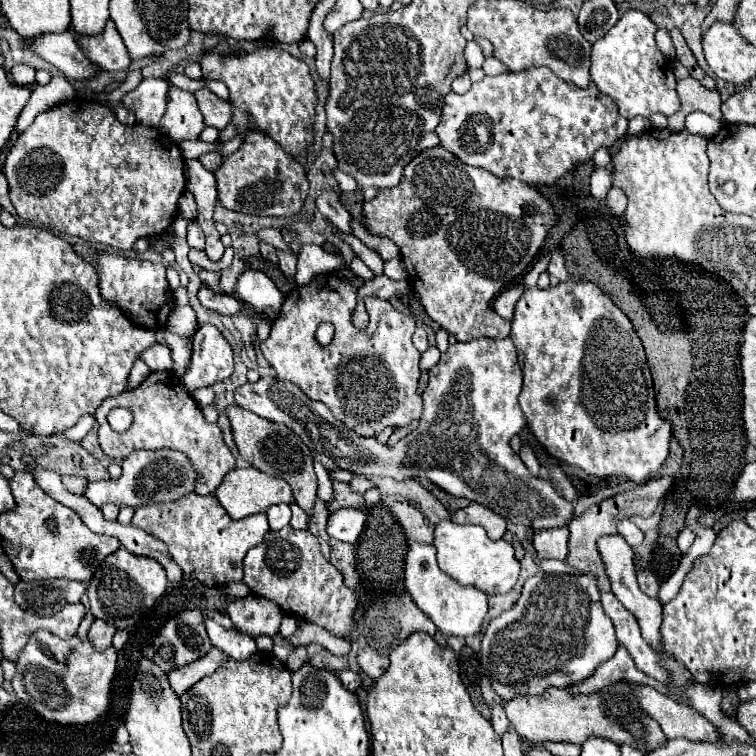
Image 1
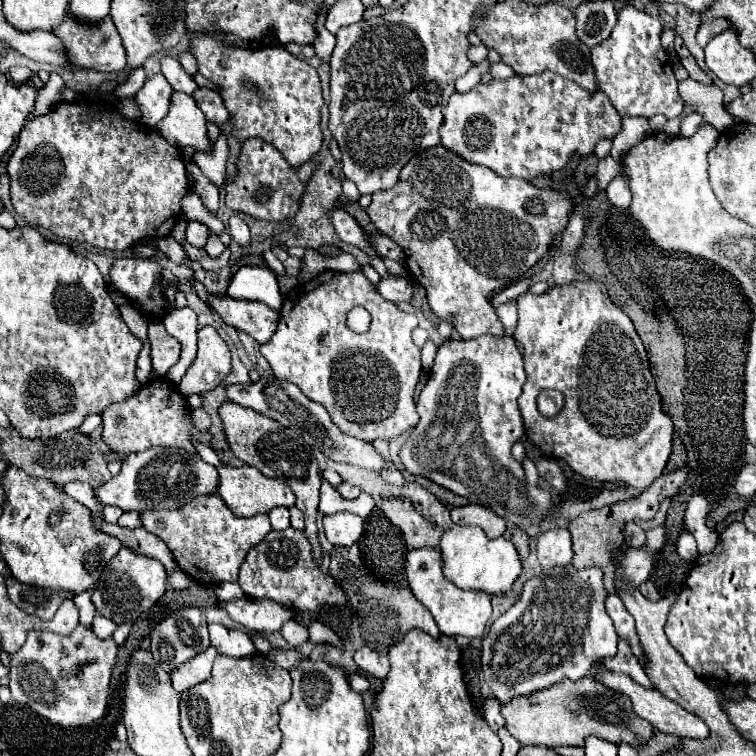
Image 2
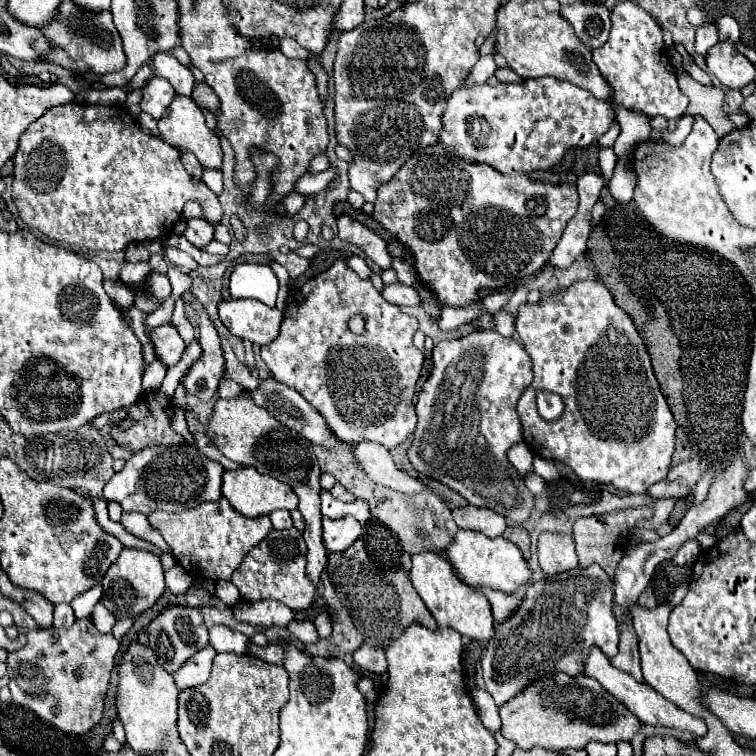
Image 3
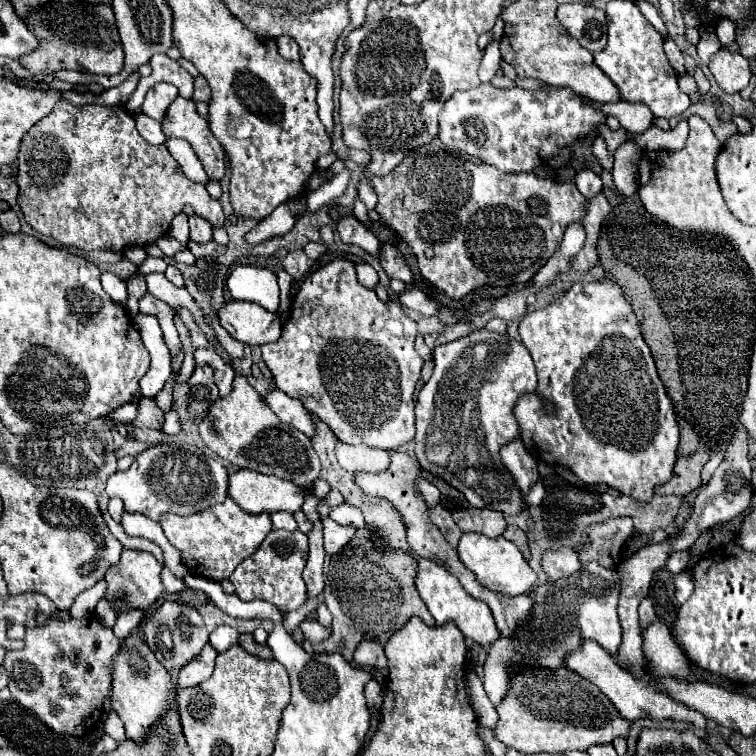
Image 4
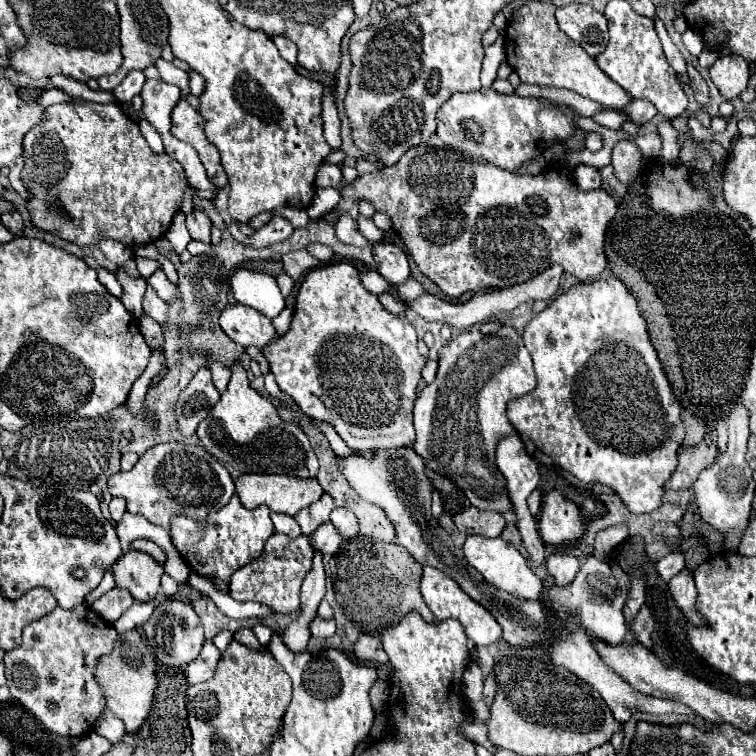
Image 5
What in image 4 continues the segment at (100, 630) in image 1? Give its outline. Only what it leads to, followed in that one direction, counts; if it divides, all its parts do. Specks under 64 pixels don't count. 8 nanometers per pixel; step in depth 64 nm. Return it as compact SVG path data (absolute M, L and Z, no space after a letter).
M104 598L96 604L96 616L98 616L100 624L104 624L104 628L112 628L114 622L116 622L116 614L114 614L114 610L110 608L110 604Z

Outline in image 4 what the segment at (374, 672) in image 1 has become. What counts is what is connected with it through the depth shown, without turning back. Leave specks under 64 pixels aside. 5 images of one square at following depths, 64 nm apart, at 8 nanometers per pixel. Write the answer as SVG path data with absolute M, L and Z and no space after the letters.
M364 640L354 652L354 662L362 668L386 668L384 648L378 642Z

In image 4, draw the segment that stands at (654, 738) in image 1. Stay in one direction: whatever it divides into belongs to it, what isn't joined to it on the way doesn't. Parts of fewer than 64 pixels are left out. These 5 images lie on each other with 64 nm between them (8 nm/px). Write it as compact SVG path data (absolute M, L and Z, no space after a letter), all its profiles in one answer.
M558 668L558 670L524 670L516 678L512 678L510 692L502 700L500 706L496 706L500 720L496 726L496 738L502 740L508 748L520 750L524 754L536 754L536 752L550 752L550 754L564 754L568 750L588 750L592 744L608 744L614 738L622 736L626 738L630 732L632 722L624 720L620 712L616 712L614 704L592 684L590 680L584 680L572 670Z

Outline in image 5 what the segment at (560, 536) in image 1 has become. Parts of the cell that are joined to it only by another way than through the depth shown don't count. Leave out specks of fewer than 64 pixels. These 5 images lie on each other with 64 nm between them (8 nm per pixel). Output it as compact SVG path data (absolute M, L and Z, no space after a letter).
M552 554L546 558L546 568L548 574L556 580L556 584L564 586L576 578L580 570L580 560L570 554Z

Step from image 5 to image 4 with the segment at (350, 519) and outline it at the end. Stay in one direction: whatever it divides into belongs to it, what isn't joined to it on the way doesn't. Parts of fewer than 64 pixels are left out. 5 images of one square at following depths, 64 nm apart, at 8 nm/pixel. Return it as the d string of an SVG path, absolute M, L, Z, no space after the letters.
M340 504L340 506L332 506L330 514L332 520L336 520L338 524L356 524L356 528L366 528L364 522L364 514L360 508L352 506L352 504Z

